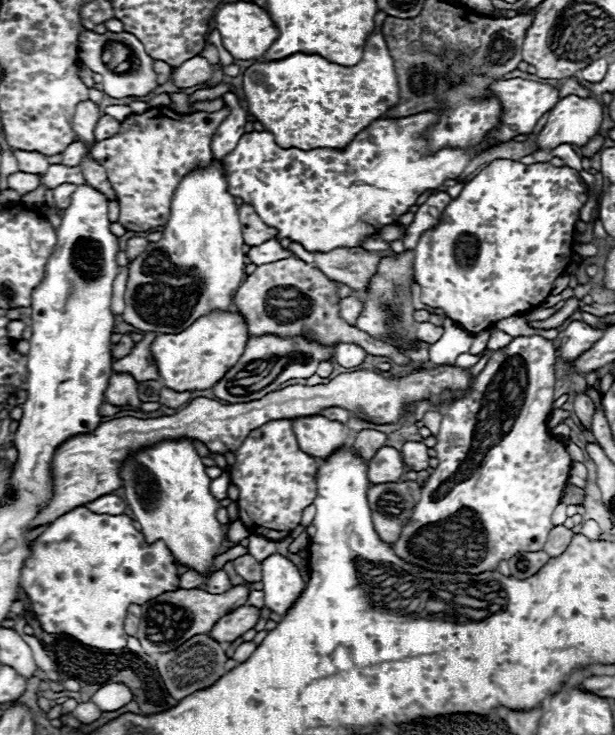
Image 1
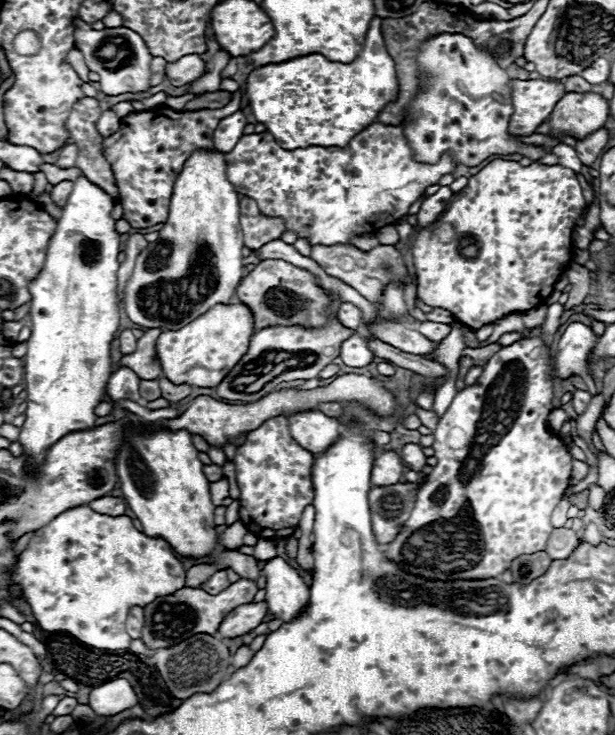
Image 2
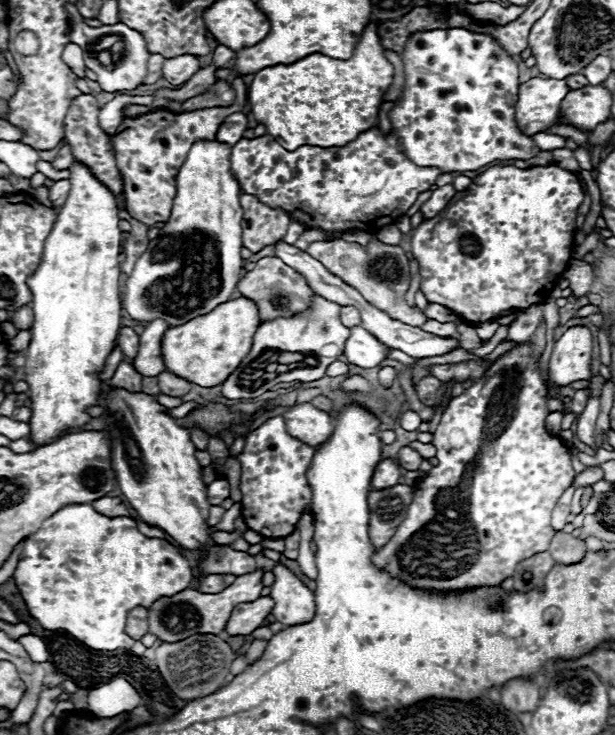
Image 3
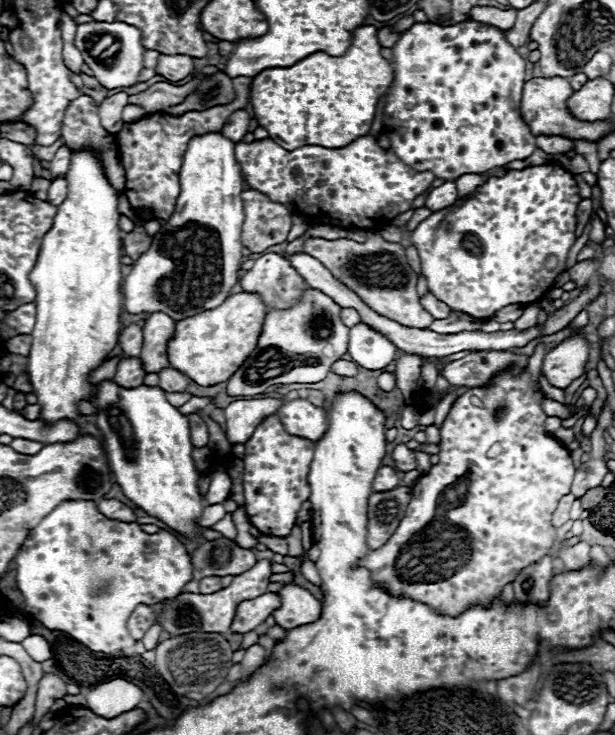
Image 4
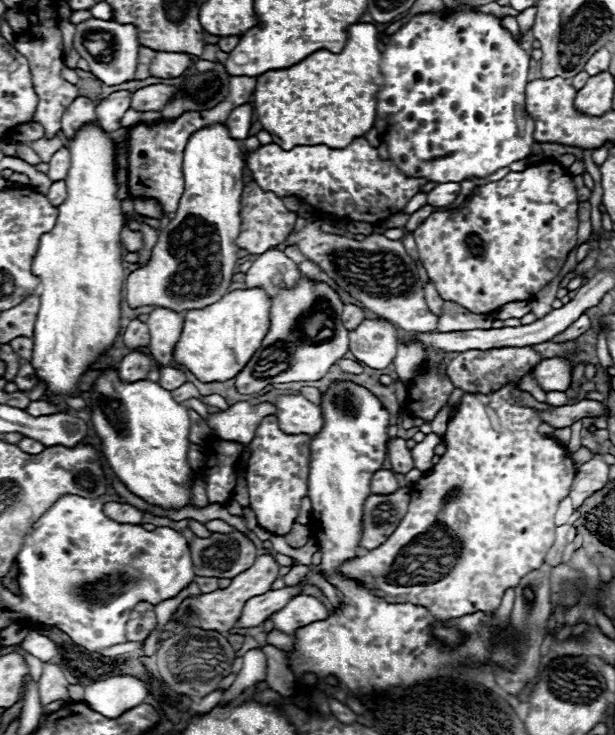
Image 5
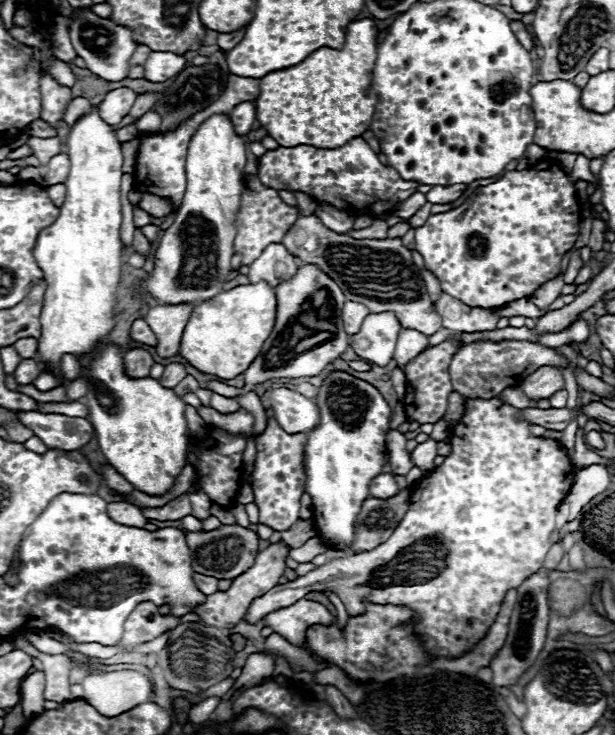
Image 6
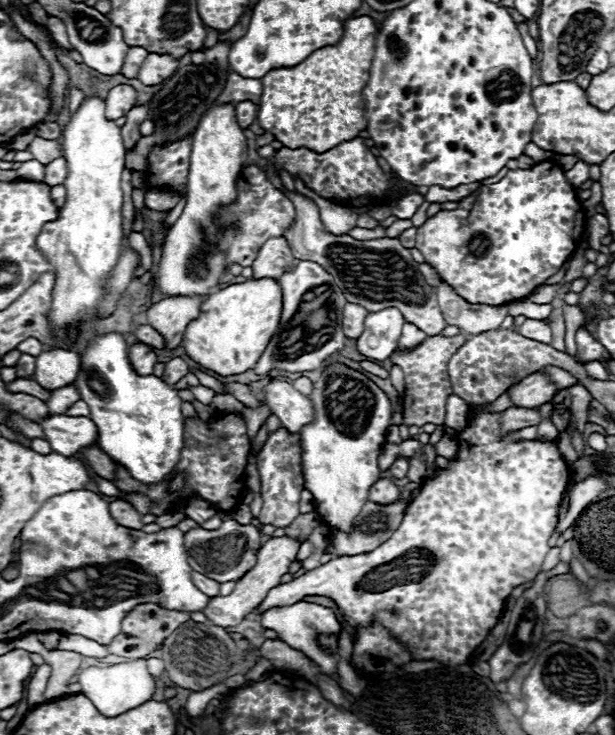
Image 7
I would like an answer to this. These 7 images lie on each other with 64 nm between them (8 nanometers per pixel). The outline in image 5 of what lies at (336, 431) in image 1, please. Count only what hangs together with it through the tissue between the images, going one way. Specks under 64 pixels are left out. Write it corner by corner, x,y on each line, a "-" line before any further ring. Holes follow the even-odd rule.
280,396
276,402
276,418
286,434
308,434
316,436
324,426
320,406
312,404
304,396

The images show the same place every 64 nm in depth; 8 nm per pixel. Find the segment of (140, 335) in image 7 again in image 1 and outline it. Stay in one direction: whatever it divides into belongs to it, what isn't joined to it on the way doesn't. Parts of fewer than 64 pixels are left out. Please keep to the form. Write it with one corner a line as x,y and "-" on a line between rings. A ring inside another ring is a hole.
124,334
124,336
122,336
122,340
120,340
118,344
114,344
114,346
112,346
112,358
114,358
114,360
124,358
124,356
128,356
128,354
130,354
130,350
132,350
132,348
134,348
132,338
130,338
128,334

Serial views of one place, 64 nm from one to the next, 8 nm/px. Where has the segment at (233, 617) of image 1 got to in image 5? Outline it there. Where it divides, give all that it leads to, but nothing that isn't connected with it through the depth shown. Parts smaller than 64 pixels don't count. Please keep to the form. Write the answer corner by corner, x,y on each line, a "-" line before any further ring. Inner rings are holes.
300,584
298,586
286,586
282,590
268,590
262,596
250,598
242,608
242,614
240,614
238,622
236,622
236,628
260,626
270,614
284,608
286,602
298,592
300,592

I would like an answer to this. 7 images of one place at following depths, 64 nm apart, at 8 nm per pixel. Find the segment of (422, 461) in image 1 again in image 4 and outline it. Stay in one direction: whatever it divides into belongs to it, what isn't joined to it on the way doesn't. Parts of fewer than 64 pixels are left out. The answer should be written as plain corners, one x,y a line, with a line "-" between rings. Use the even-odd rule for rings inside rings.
398,444
392,452
392,458
394,458
394,466
402,472
410,472
416,468
416,454
406,448
406,444

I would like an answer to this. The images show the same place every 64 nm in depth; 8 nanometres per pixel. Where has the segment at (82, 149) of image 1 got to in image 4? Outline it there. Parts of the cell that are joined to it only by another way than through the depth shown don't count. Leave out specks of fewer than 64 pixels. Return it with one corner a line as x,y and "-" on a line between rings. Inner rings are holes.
62,146
62,148
56,152
56,156
50,160
50,174
52,174
54,178
66,174
66,170
68,170
68,166
70,166
70,160
72,160
72,150
70,150
68,146

